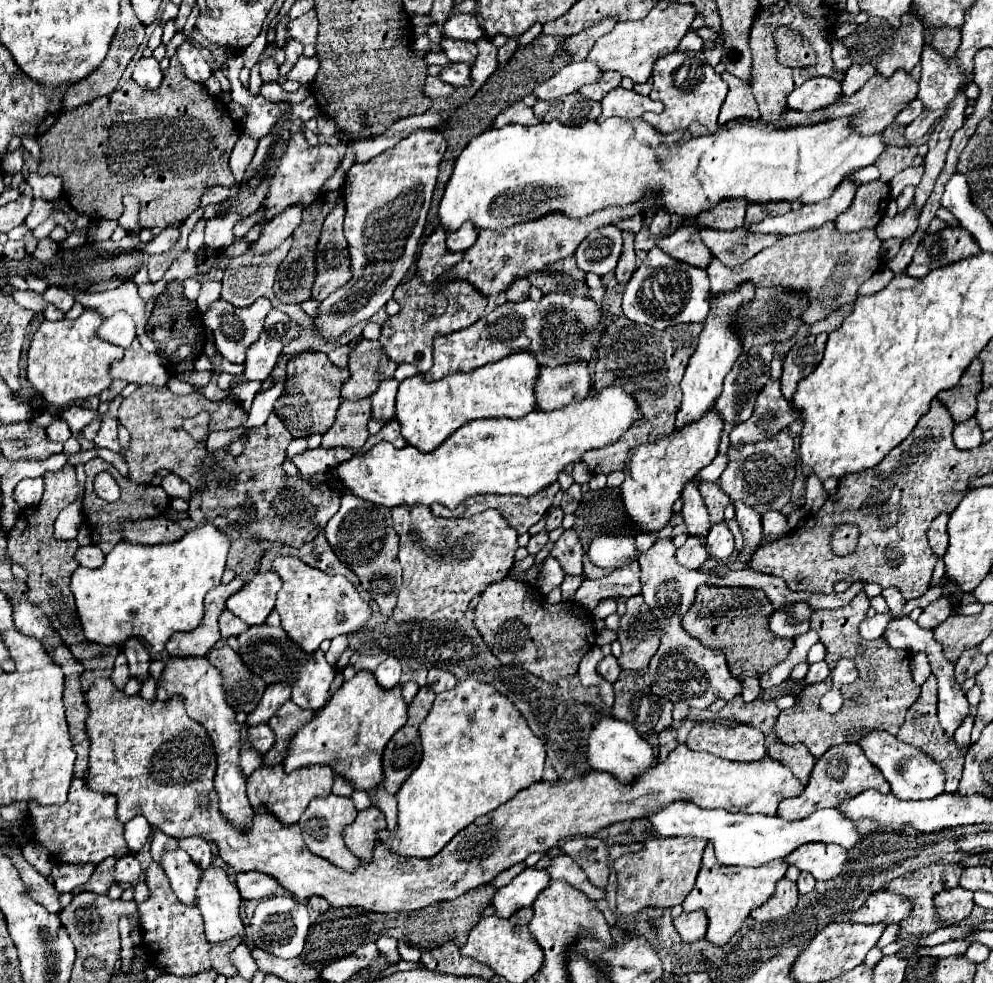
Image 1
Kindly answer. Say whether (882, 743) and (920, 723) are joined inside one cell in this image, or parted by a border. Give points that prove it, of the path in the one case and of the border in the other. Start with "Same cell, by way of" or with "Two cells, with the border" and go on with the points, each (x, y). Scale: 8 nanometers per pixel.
Two cells, with the border (896, 736), (902, 743), (910, 744), (922, 750), (941, 766), (945, 775), (944, 793)

